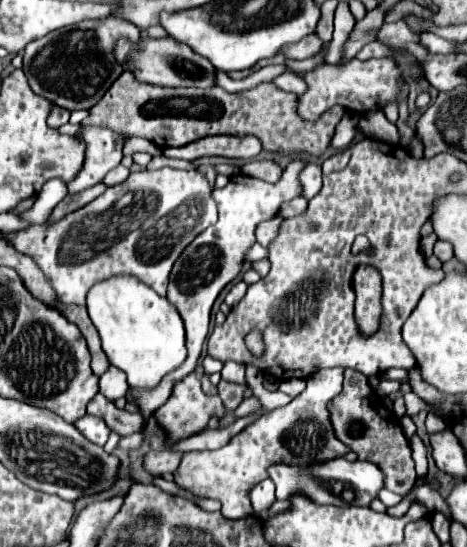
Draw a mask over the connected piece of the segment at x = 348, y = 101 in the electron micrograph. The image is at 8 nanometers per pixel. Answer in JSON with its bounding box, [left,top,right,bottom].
[298,58,402,120]

